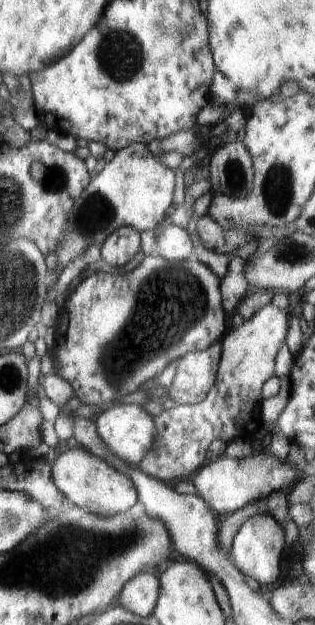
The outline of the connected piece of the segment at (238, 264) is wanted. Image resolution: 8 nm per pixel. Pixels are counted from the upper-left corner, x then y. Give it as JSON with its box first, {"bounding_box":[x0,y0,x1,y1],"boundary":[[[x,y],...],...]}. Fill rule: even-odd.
{"bounding_box":[220,256,252,312],"boundary":[[[232,256],[226,276],[220,281],[222,306],[225,312],[236,311],[238,303],[252,289],[251,285],[246,282],[246,265],[247,260],[240,256]]]}

